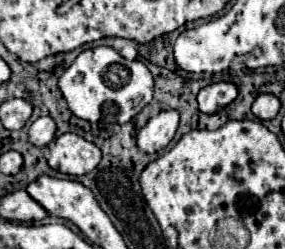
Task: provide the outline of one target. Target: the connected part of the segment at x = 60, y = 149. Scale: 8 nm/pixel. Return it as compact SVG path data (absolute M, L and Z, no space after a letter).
M62 134L50 144L48 164L66 176L84 176L98 166L100 158L102 154L92 142L76 134Z

